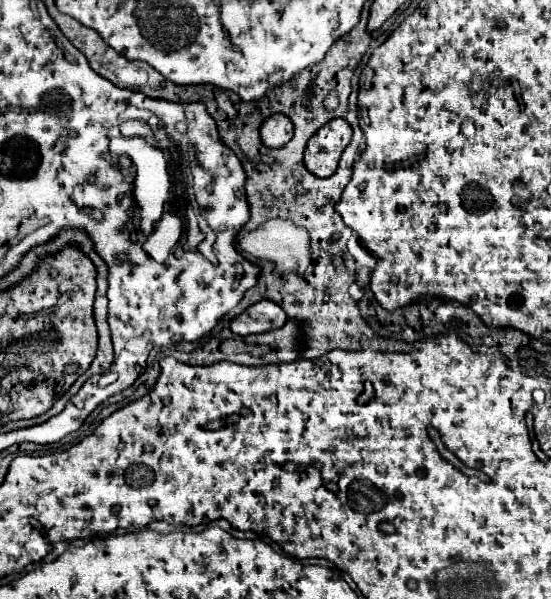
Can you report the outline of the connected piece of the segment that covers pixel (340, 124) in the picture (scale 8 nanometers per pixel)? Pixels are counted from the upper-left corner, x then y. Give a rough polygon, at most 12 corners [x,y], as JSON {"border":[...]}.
{"border":[[345,118],[329,120],[305,148],[305,166],[329,178],[351,140]]}

